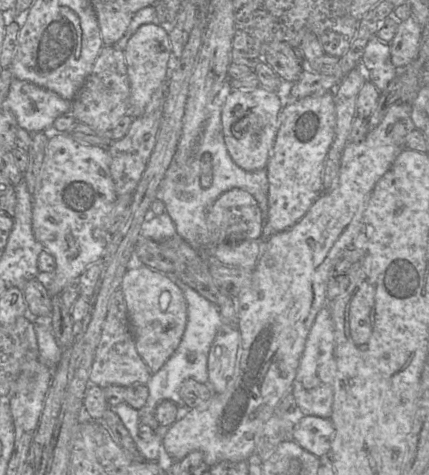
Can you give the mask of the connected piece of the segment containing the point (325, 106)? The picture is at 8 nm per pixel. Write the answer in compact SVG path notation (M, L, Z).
M283 92L283 95L284 106L280 112L280 125L265 168L269 187L263 238L269 238L273 233L295 225L324 192L322 172L335 137L336 110L332 92L298 100L288 100L288 92Z

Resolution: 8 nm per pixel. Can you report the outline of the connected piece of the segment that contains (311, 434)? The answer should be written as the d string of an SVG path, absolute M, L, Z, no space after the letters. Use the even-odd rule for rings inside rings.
M298 416L291 439L316 457L330 454L334 427L330 419L319 416Z

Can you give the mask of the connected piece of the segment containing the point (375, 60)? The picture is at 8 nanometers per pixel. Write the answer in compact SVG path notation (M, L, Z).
M376 35L368 41L361 62L369 73L369 81L380 92L399 72L392 64L389 43L381 41Z

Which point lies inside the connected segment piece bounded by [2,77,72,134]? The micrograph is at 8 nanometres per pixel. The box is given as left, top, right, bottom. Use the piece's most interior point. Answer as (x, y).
(35, 108)

